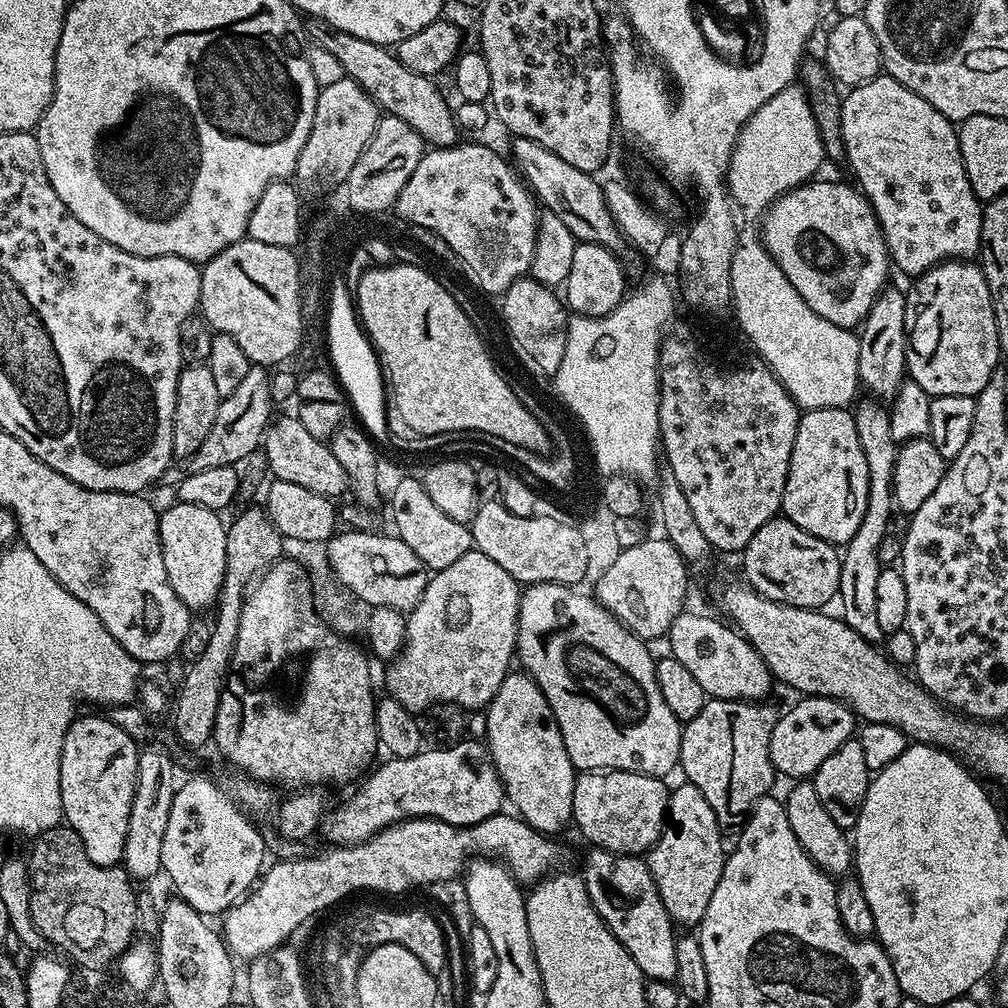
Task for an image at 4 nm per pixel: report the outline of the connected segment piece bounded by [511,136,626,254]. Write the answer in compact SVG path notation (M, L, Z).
M518 136L513 137L511 142L513 165L537 201L547 211L557 214L579 243L602 245L612 252L621 253L626 241L608 210L601 183L591 173L575 169L553 151L546 150L530 139Z

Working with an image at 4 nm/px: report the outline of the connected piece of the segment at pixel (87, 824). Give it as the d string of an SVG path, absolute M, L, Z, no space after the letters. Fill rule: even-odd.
M107 715L82 716L73 719L62 742L60 789L64 820L67 827L73 828L78 838L82 838L82 846L86 846L86 854L90 854L90 862L98 866L119 865L124 858L126 822L130 822L130 802L134 798L140 752L137 741L132 740L130 734L126 734L126 730L122 730Z

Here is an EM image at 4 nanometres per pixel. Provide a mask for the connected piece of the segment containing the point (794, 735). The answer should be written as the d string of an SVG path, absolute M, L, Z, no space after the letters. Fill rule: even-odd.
M804 696L797 700L800 701L776 721L774 734L770 734L770 758L781 777L811 778L842 742L853 739L858 720L847 704L829 696Z

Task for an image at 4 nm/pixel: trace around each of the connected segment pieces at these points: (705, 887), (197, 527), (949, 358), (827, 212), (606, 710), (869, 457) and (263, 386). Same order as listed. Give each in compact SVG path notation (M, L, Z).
M680 782L668 793L668 815L658 842L646 853L646 863L654 878L654 886L658 886L658 894L662 898L662 906L666 906L666 914L673 925L685 924L685 929L695 929L706 914L706 906L710 906L710 897L718 887L718 878L722 878L722 870L726 859L726 844L722 829L714 818L714 810L710 810L710 802L702 798L702 790L687 782Z
M172 502L159 517L162 562L166 566L166 578L170 578L170 586L174 586L174 594L182 598L189 610L211 609L220 599L226 574L228 529L225 521L220 521L221 513L202 505Z
M945 260L929 272L911 281L912 289L906 292L906 362L907 375L926 394L937 396L977 396L990 382L1001 363L998 346L998 326L994 322L994 306L990 286L982 274L979 263L962 260Z
M813 178L806 184L792 188L766 209L762 217L764 248L772 255L772 260L778 262L782 274L790 278L790 286L794 286L794 290L802 294L806 306L810 306L814 314L826 318L826 322L855 329L863 325L872 303L876 301L876 295L883 292L889 283L888 247L876 212L859 187L851 183L835 184L832 180L820 179Z
M530 584L521 591L520 609L516 623L515 659L519 667L546 694L546 702L550 702L550 710L554 710L554 718L562 730L562 742L566 742L566 754L570 754L570 762L577 770L619 770L621 772L641 772L647 776L667 777L671 768L675 769L680 762L681 721L670 714L666 702L662 698L662 690L658 690L656 681L656 660L652 658L647 643L635 636L631 630L618 619L611 616L599 600L591 595L583 596L575 587L567 584Z
M867 399L860 404L858 402L852 412L856 419L858 442L862 442L862 454L866 458L866 470L868 471L866 514L862 514L862 526L858 526L858 534L854 534L854 538L850 538L850 542L842 552L838 604L840 600L841 610L839 609L839 611L842 613L842 619L857 634L867 640L880 642L885 639L886 634L882 630L882 626L878 626L876 583L882 567L879 560L879 547L890 532L888 519L891 518L892 512L894 513L892 483L894 482L898 441L894 438L894 434L890 434L888 408L885 405L882 406L883 403L877 399Z
M250 366L246 370L246 378L234 389L234 394L223 397L218 406L218 415L210 432L198 450L188 460L180 460L181 472L176 466L169 466L164 472L163 483L175 486L180 483L182 475L198 473L205 469L237 465L238 461L248 457L255 449L259 449L263 436L273 419L274 405L270 394L270 372L264 366Z

